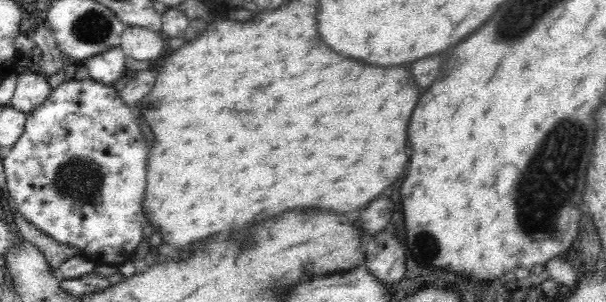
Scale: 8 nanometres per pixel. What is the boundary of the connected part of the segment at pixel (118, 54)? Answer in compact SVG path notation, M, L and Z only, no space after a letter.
M117 45L103 53L95 54L83 64L87 66L91 79L103 84L114 84L125 75L125 57L122 48Z

